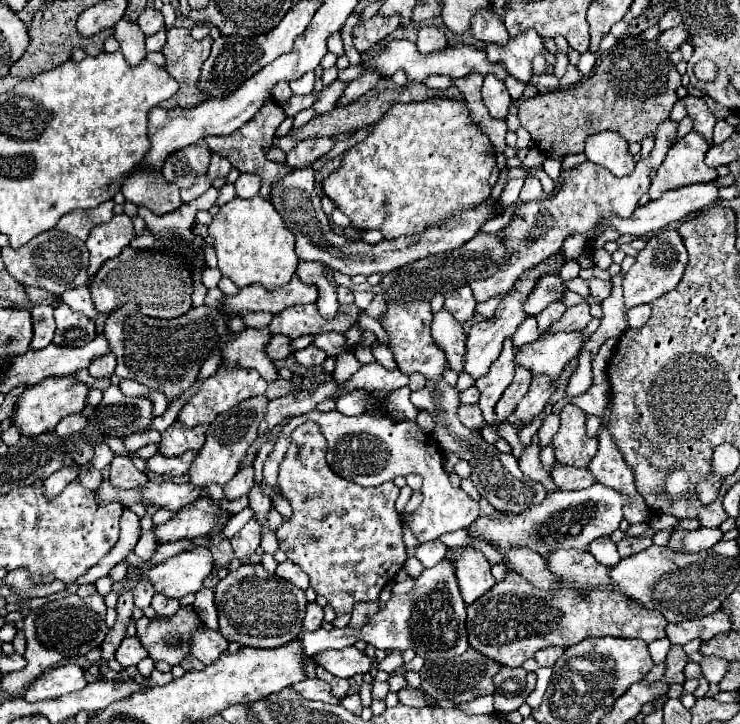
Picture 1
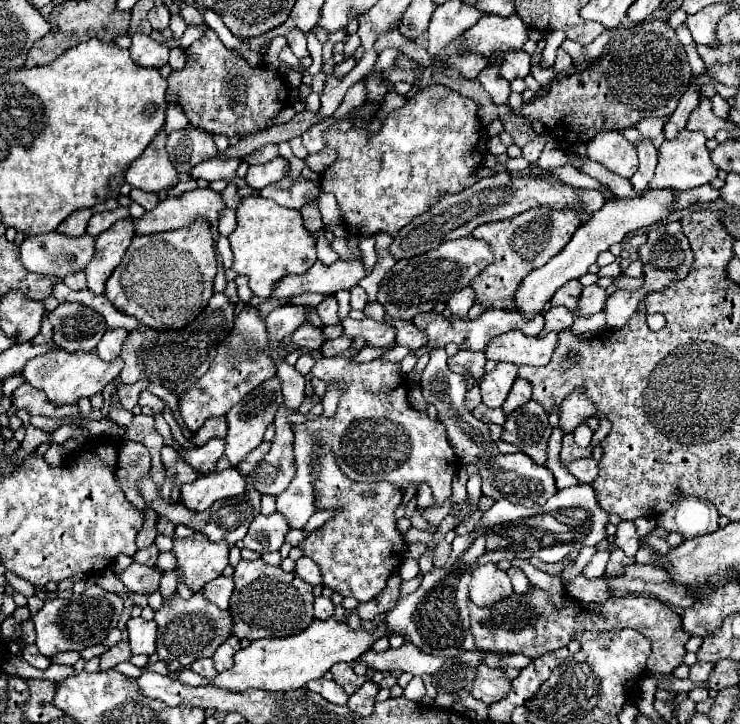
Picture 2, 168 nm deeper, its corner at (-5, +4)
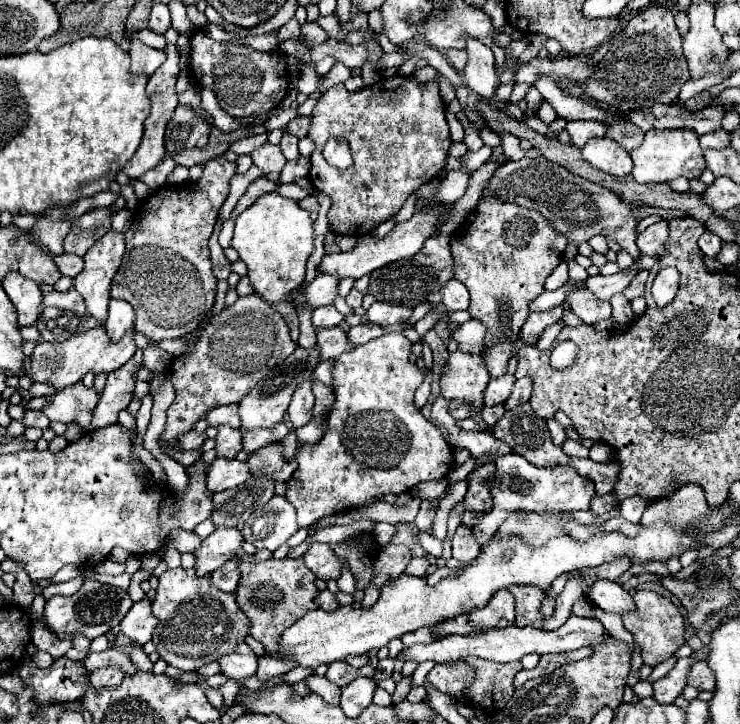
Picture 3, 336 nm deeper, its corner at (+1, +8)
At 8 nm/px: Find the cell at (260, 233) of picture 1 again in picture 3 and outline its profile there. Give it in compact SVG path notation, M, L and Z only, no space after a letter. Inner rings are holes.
M269 192L237 216L231 246L247 264L247 276L255 294L267 304L279 304L305 278L305 264L313 252L313 220L295 200Z

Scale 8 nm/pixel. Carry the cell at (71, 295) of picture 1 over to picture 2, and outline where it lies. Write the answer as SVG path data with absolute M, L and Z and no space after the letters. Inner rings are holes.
M73 272L71 276L65 276L63 282L65 282L69 288L73 288L73 290L83 290L83 288L87 288L87 286L85 286L85 272Z

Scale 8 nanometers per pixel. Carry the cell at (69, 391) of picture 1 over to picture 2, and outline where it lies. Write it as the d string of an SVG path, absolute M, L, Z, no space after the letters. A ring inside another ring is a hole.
M55 348L51 352L45 352L43 356L35 356L27 362L27 368L23 368L25 380L47 394L47 398L57 404L77 404L81 396L93 396L103 390L105 384L113 382L123 370L123 360L117 356L111 362L99 360L97 352L63 352L61 348Z

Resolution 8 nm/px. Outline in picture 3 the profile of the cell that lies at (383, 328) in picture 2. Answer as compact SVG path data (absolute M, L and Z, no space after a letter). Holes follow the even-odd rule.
M373 302L369 310L365 310L365 318L371 324L379 324L381 328L391 328L403 324L411 316L411 308L397 308L393 304Z

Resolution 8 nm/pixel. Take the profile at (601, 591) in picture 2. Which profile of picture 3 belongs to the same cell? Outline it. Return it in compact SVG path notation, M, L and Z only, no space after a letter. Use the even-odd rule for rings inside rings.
M597 580L593 582L593 586L587 592L589 600L593 604L597 604L601 610L605 612L629 612L635 608L633 598L629 592L625 592L617 582L609 582L609 580Z

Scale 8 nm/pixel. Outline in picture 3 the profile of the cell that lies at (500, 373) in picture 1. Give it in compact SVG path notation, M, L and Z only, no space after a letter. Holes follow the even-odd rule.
M511 358L509 360L509 366L507 366L507 372L501 376L501 378L491 378L485 392L483 392L483 402L485 406L495 406L495 404L503 404L513 388L513 382L515 382L515 366L517 366L517 358Z

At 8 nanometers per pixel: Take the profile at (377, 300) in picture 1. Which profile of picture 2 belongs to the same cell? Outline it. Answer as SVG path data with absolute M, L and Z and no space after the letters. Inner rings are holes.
M391 320L391 324L397 330L397 338L395 338L397 344L403 344L403 346L407 346L411 350L427 346L427 334L419 332L419 328L415 328L415 324L403 322L403 320Z

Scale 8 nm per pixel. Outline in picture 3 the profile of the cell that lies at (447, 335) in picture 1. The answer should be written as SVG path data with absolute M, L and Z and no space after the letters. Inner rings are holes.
M461 350L449 354L449 368L441 376L441 396L447 400L465 400L471 404L471 418L485 424L477 412L483 406L483 390L489 382L489 372L481 356L473 356Z

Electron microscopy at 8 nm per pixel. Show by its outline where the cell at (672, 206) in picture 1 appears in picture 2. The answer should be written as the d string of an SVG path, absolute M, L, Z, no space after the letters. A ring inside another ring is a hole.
M667 188L665 190L649 190L641 198L633 198L633 200L617 198L617 200L605 202L603 208L597 210L587 224L577 228L575 236L569 240L569 244L557 256L553 256L545 266L537 268L523 280L523 284L515 296L515 302L519 304L517 312L525 314L527 318L541 312L545 302L551 300L551 296L557 292L557 288L561 288L569 280L575 280L575 278L587 274L587 268L591 264L595 264L599 252L605 252L611 244L623 242L623 238L627 234L667 218L671 214L671 202L673 202L673 190L667 190Z

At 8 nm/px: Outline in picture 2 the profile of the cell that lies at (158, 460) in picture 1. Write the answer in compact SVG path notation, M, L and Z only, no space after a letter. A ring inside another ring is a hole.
M215 438L215 440L209 440L205 446L199 446L193 450L183 450L181 456L201 474L209 474L215 470L217 460L223 456L223 448L225 448L223 438Z

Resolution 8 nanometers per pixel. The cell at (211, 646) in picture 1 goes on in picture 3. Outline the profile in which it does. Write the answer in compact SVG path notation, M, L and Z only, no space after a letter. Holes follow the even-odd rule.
M239 642L235 652L221 656L217 662L221 666L221 672L235 680L253 676L257 672L257 656L251 652L251 648L245 642Z

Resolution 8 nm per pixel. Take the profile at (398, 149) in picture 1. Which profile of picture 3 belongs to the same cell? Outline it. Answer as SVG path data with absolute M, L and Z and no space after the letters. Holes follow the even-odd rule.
M393 76L393 78L381 78L369 88L361 88L357 92L349 92L343 84L335 84L329 88L321 100L317 102L313 114L311 114L311 130L307 134L315 142L315 152L311 154L311 170L309 170L309 182L315 190L327 194L331 198L329 208L329 224L335 234L345 236L365 236L371 234L381 222L391 220L403 206L403 202L423 184L443 170L449 148L453 144L449 126L443 114L443 100L437 90L437 82L419 84L411 76ZM341 136L349 142L351 154L353 154L353 166L347 170L333 168L325 162L321 150L329 138Z

